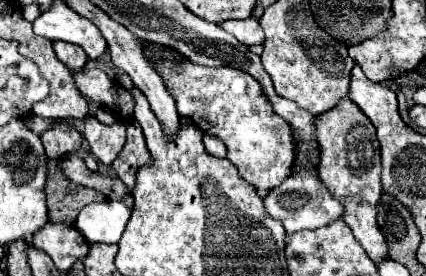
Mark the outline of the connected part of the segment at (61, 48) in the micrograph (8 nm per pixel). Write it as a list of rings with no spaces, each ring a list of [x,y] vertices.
[[[62,40],[54,42],[54,52],[72,70],[80,70],[88,62],[88,56],[84,54],[84,50],[80,50],[80,46],[74,46],[74,44],[68,44]]]

